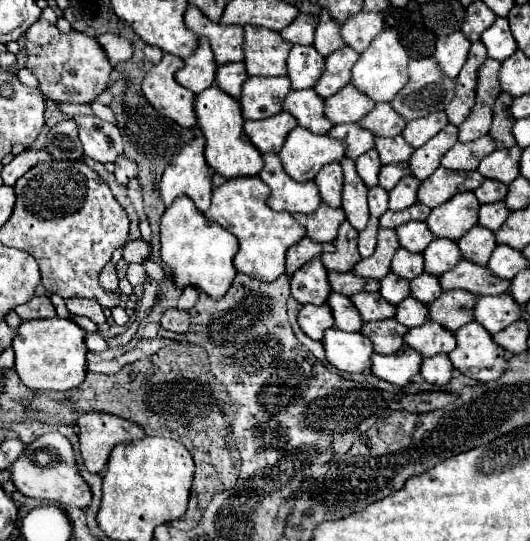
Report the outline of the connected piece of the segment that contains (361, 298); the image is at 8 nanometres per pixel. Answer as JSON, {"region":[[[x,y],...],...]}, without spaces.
{"region":[[[355,293],[351,297],[351,303],[357,307],[357,311],[361,313],[363,323],[369,321],[379,321],[379,319],[389,319],[395,317],[395,305],[387,303],[379,293]]]}

